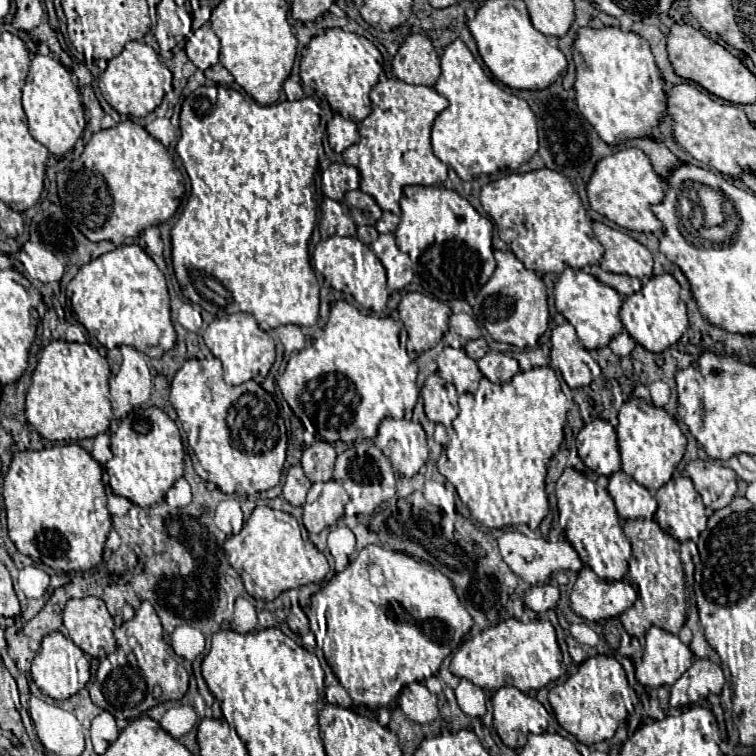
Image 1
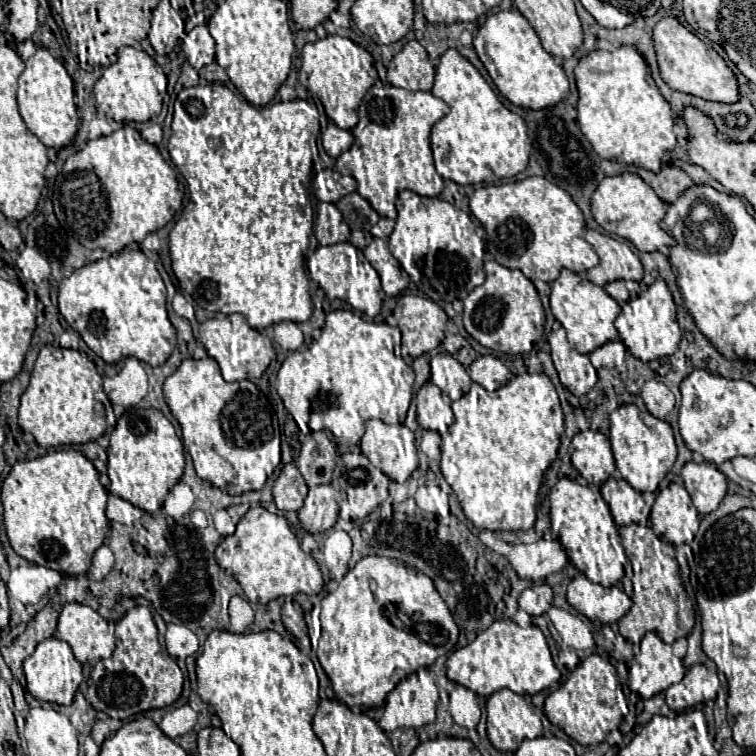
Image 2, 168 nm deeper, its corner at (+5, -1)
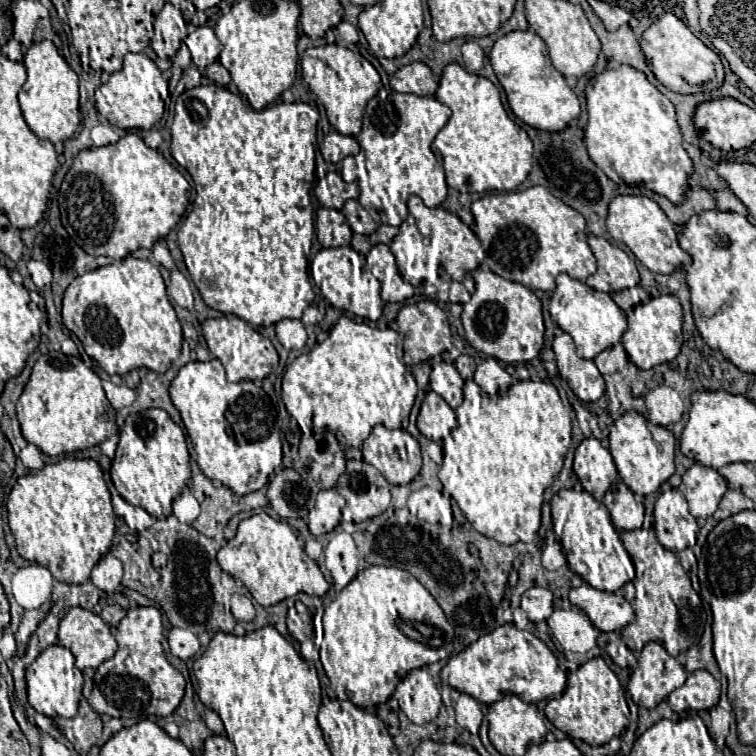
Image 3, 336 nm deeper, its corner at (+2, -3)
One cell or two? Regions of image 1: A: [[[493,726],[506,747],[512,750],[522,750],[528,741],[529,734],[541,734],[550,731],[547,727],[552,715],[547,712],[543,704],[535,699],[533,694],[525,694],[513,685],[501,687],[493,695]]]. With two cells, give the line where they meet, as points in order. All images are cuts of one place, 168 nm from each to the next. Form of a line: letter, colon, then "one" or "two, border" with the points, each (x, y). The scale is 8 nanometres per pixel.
A: one

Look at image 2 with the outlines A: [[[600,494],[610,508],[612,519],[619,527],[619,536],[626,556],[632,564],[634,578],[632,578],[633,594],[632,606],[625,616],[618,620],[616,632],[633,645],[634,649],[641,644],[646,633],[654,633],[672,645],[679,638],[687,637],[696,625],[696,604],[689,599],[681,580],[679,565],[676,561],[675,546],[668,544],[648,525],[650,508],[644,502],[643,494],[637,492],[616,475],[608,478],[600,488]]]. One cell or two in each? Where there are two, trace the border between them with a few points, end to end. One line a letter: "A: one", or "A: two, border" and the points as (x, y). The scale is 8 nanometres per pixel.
A: two, border (647, 524), (635, 522), (619, 527)

